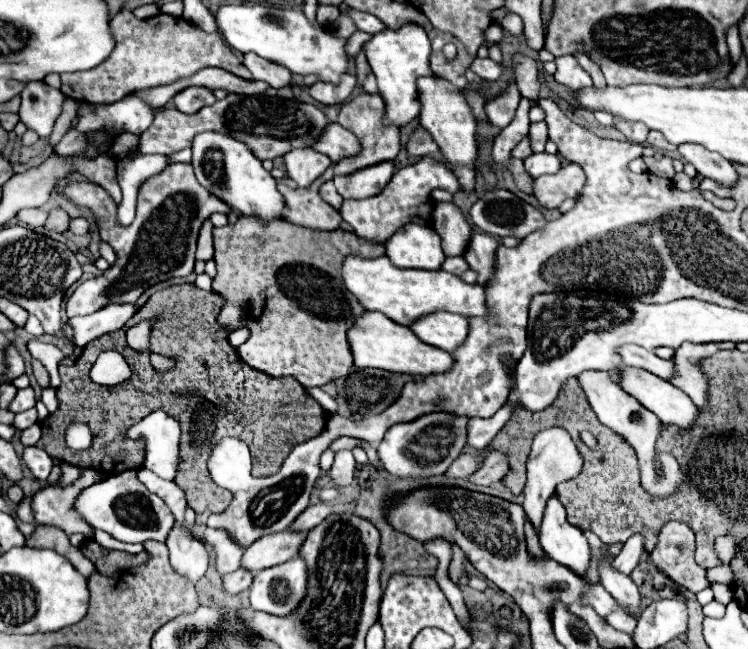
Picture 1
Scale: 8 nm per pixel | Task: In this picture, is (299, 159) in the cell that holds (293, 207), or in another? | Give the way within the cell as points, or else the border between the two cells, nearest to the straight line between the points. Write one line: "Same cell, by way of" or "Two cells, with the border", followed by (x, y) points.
Two cells, with the border (294, 185), (300, 188), (307, 188), (308, 186), (311, 186), (314, 183), (314, 181), (332, 165)

